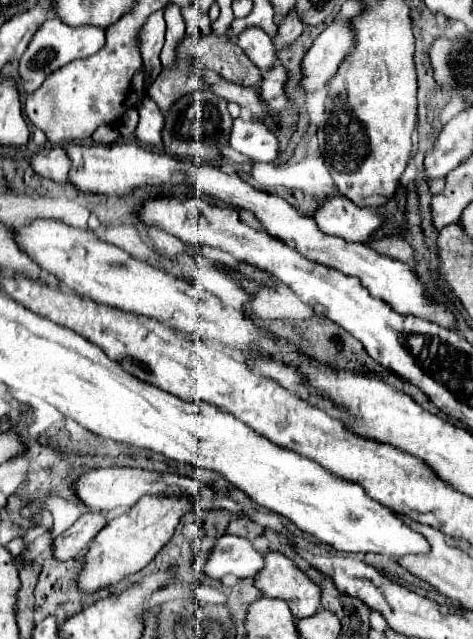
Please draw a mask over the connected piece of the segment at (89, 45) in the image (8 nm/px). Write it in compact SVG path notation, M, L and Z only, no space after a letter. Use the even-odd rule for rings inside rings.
M48 18L32 36L32 40L18 64L18 74L22 78L24 92L26 94L36 92L42 86L42 82L46 80L46 76L56 72L60 66L64 66L72 60L78 60L78 58L88 58L88 56L96 54L102 46L104 46L102 28L94 28L94 26L72 28L72 26L64 26L64 22L60 22L60 18Z

